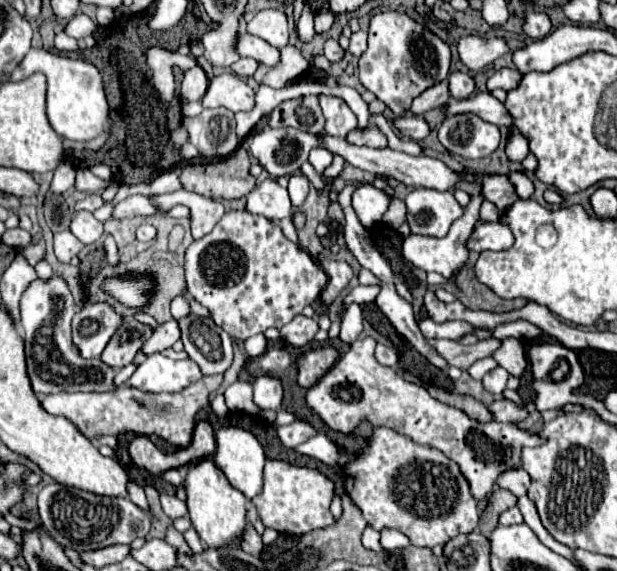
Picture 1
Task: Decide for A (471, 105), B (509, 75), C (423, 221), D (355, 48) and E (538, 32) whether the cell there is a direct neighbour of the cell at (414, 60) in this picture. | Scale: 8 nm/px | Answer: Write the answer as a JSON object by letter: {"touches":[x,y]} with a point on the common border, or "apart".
{"A":"apart","B":"apart","C":"apart","D":{"touches":[366,47]},"E":"apart"}

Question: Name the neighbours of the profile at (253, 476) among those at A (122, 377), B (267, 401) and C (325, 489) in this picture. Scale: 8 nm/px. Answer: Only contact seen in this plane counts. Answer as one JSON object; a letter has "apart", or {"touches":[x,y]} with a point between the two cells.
{"A":"apart","B":"apart","C":{"touches":[263,481]}}

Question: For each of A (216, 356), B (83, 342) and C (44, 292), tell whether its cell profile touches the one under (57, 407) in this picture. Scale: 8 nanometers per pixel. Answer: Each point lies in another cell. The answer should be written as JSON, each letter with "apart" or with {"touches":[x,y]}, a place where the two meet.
{"A":{"touches":[213,374]},"B":"apart","C":{"touches":[79,391]}}

